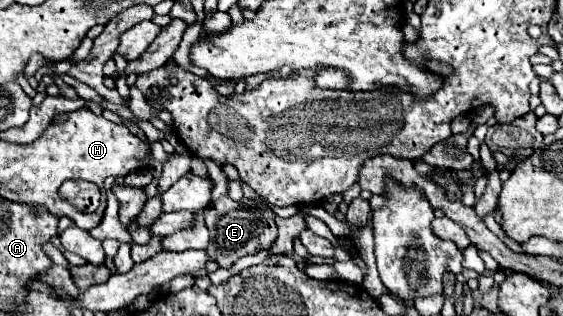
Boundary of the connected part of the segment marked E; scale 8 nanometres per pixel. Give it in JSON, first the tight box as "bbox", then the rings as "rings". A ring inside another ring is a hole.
{"bbox":[203,195,277,269],"rings":[[[225,195],[213,201],[211,205],[207,205],[207,209],[203,211],[205,225],[211,233],[209,245],[207,245],[209,261],[215,261],[223,269],[233,267],[233,263],[245,255],[255,255],[263,249],[269,249],[277,239],[277,225],[273,221],[273,215],[275,215],[273,209],[269,209],[261,201],[249,201],[249,203],[251,205],[243,205],[243,203],[235,205],[235,201],[231,201]]]}

